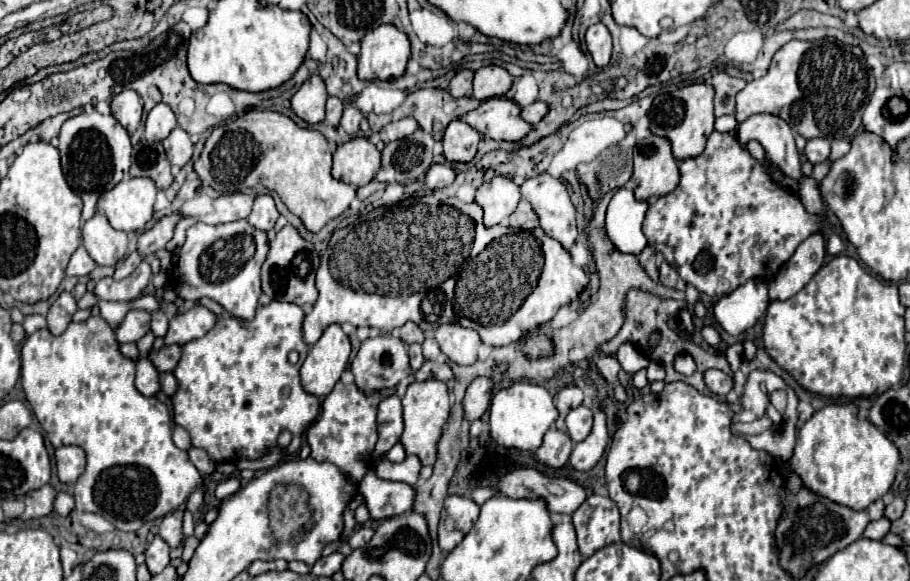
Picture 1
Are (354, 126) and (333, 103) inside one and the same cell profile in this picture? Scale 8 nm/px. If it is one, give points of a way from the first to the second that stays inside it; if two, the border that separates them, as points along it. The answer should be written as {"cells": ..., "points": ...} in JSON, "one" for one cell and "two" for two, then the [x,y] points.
{"cells":"two","points":[[339,126],[346,105]]}

